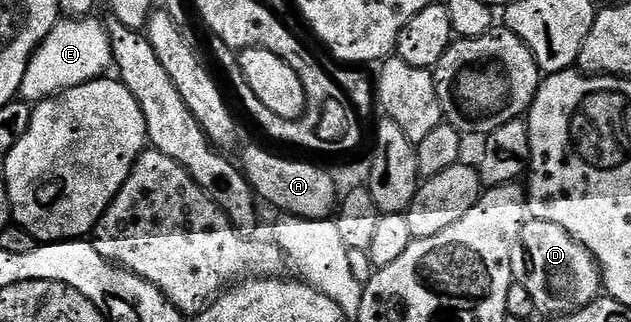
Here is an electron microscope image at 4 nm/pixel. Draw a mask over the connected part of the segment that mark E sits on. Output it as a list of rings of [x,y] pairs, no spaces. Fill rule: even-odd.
[[[96,16],[65,17],[57,21],[50,36],[46,36],[46,40],[42,40],[40,47],[32,54],[26,76],[22,76],[19,97],[29,104],[44,102],[70,88],[78,88],[78,84],[105,77],[112,69],[112,49],[107,25],[103,21],[99,22]]]

